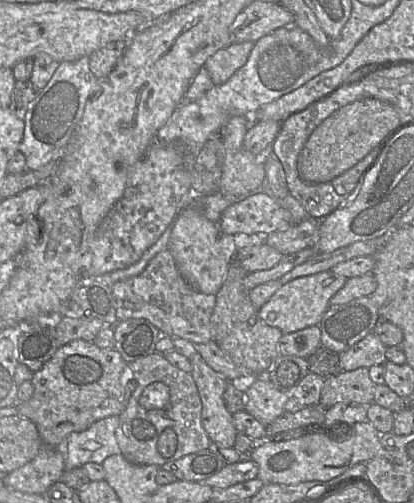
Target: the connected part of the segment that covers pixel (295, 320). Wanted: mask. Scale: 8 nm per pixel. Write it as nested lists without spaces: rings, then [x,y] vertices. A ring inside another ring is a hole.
[[[327,270],[313,275],[296,278],[283,284],[275,294],[258,309],[261,320],[278,328],[283,333],[296,332],[306,327],[319,324],[329,307],[332,296],[341,289],[348,278]]]

